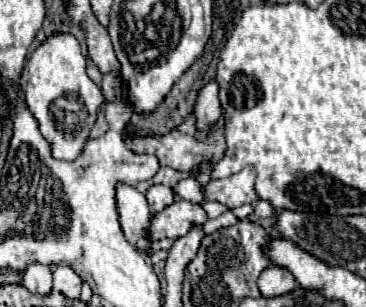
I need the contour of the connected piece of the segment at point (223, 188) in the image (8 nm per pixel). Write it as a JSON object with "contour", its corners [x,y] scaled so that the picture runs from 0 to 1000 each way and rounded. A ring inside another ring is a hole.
{"contour":[[[675,537],[669,550],[658,550],[653,564],[642,564],[631,577],[571,590],[555,609],[555,642],[566,655],[598,655],[615,674],[637,681],[664,661],[702,655],[708,642],[697,629],[697,648],[691,648],[691,622],[697,622],[697,550],[686,537]]]}

